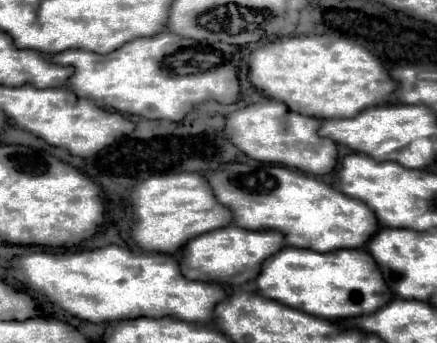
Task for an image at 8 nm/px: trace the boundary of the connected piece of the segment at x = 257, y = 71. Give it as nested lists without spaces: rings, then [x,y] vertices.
[[[282,36],[274,42],[258,48],[250,56],[250,82],[262,90],[266,96],[284,102],[292,110],[314,116],[314,118],[352,118],[354,114],[370,108],[370,106],[382,106],[388,104],[394,90],[398,88],[396,80],[388,74],[384,64],[362,44],[342,38],[342,36]]]

